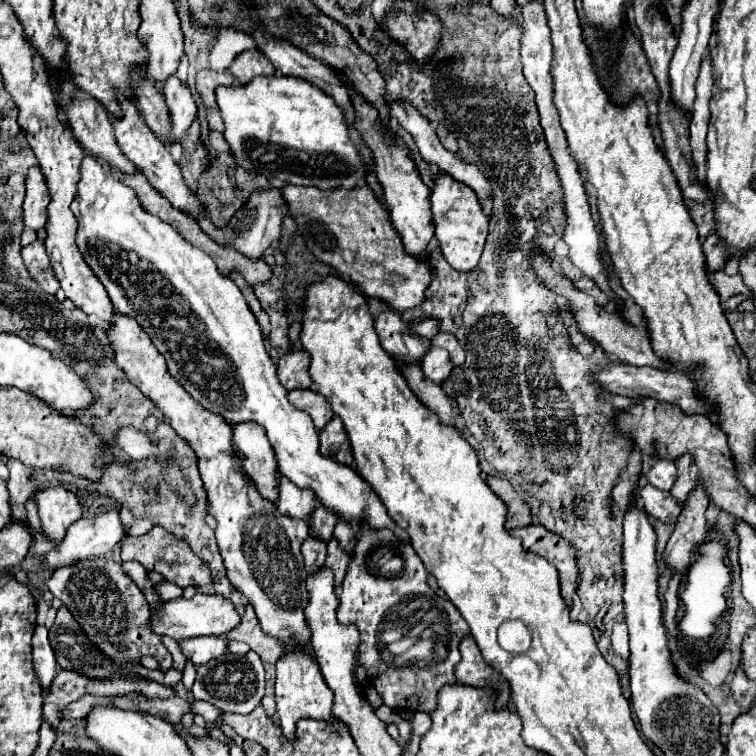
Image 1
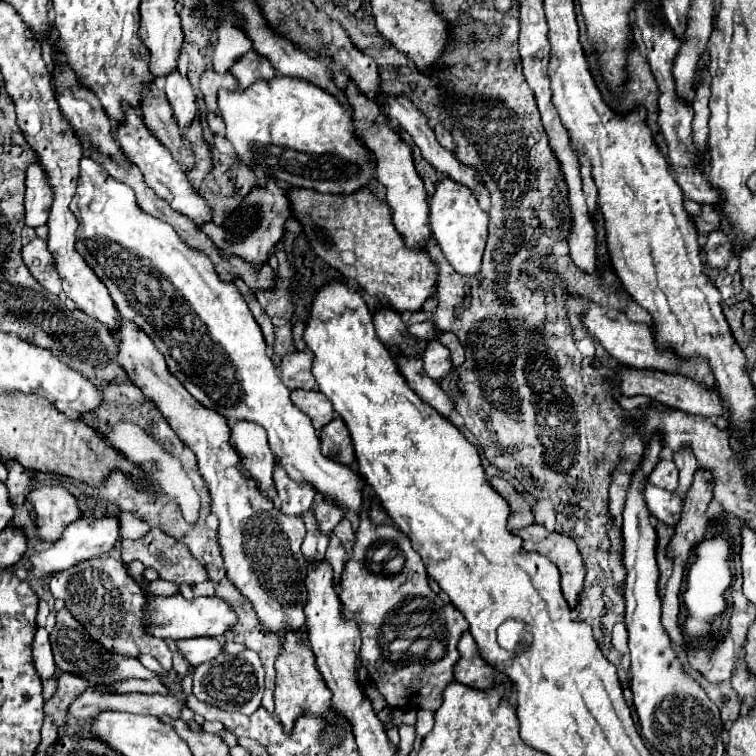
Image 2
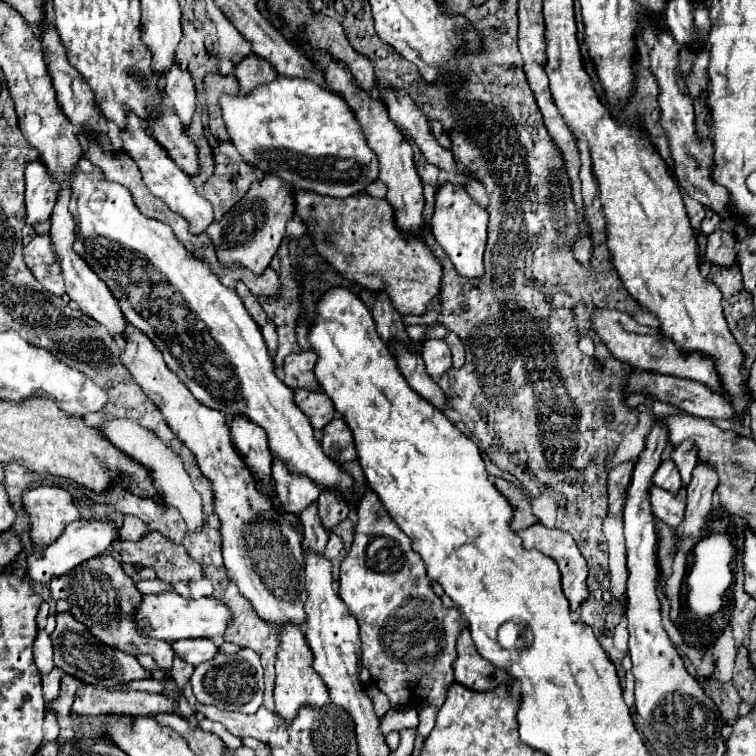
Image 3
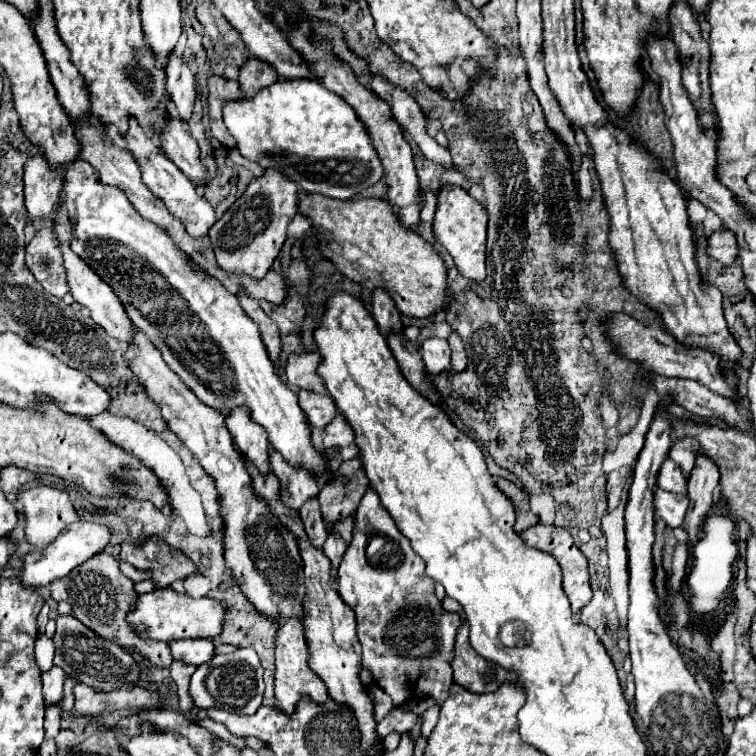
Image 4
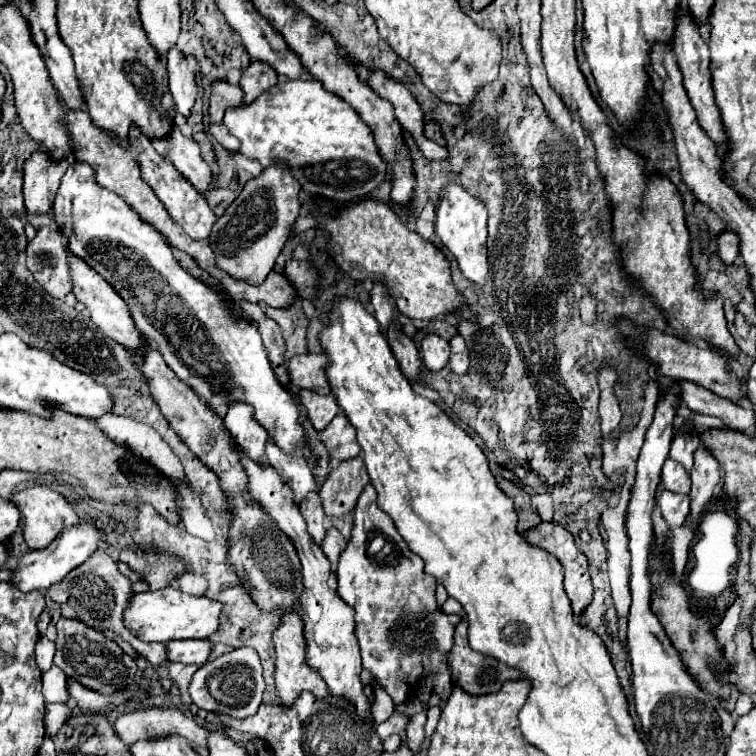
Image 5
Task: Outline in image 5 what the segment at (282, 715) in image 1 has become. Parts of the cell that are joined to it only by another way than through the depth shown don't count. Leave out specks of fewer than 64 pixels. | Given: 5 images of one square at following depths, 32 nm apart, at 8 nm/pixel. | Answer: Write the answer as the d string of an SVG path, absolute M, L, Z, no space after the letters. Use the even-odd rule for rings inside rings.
M296 612L284 614L280 620L280 626L274 632L274 646L276 646L276 694L280 698L280 706L290 708L302 692L312 692L318 700L324 700L328 696L326 682L316 676L316 672L306 664L306 648L304 648L304 630L302 630L302 620Z

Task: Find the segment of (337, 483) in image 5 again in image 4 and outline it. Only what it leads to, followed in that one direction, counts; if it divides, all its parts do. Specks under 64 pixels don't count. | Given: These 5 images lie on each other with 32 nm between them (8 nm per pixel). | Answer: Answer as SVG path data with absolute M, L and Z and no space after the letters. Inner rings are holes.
M358 458L342 462L336 474L338 478L332 484L324 484L318 494L320 512L330 526L350 516L356 510L364 492L368 490L368 478Z

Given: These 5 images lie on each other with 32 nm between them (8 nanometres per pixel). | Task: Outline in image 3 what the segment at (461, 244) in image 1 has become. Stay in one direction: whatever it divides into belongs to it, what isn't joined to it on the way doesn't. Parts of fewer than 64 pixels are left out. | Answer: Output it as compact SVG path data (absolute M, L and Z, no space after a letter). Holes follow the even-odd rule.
M444 182L442 186L438 186L436 200L434 200L434 214L430 218L430 230L436 242L446 252L446 256L452 260L458 274L468 278L482 276L486 226L488 226L488 212L478 206L478 202L468 194L466 186L456 186L452 182Z

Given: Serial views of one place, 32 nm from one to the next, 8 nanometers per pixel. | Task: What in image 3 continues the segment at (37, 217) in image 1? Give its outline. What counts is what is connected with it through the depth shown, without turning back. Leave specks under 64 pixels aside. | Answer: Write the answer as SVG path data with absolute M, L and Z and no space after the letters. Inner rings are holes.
M40 160L26 166L26 224L46 222L56 202L56 184Z

